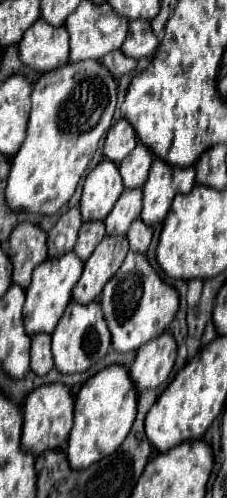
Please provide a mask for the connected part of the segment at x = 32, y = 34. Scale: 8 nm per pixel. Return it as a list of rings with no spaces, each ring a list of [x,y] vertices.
[[[37,19],[35,27],[29,27],[25,31],[25,35],[23,35],[23,39],[17,47],[19,47],[19,59],[37,73],[51,71],[51,69],[61,67],[69,61],[69,35],[67,35],[67,29],[65,27],[51,27],[43,19]]]

